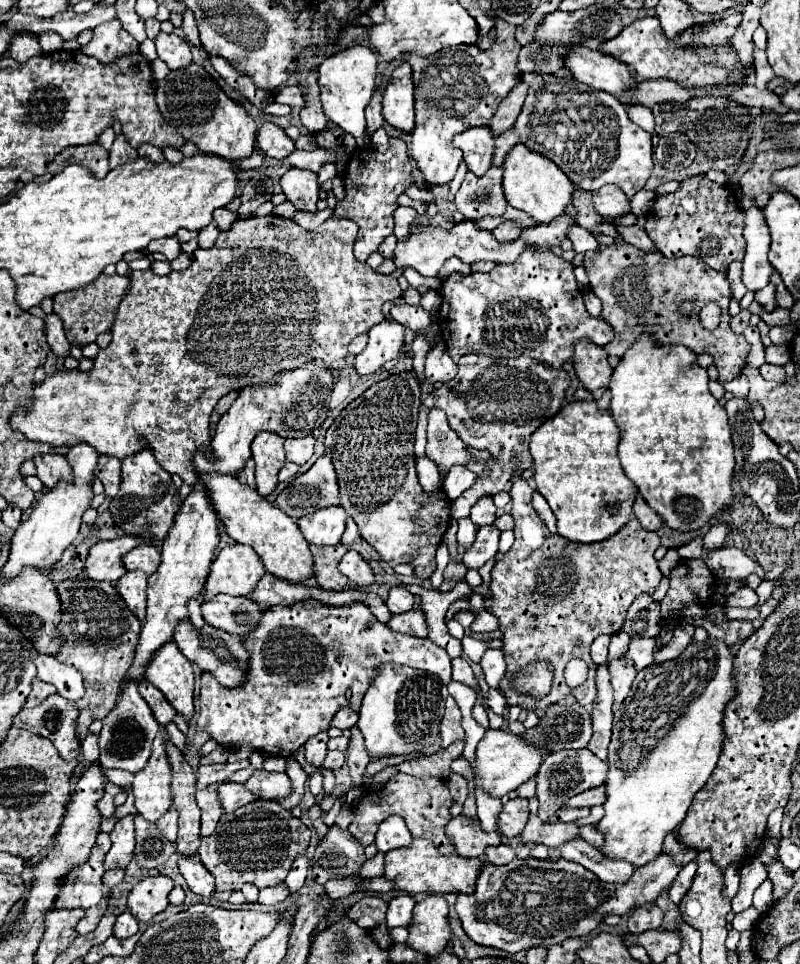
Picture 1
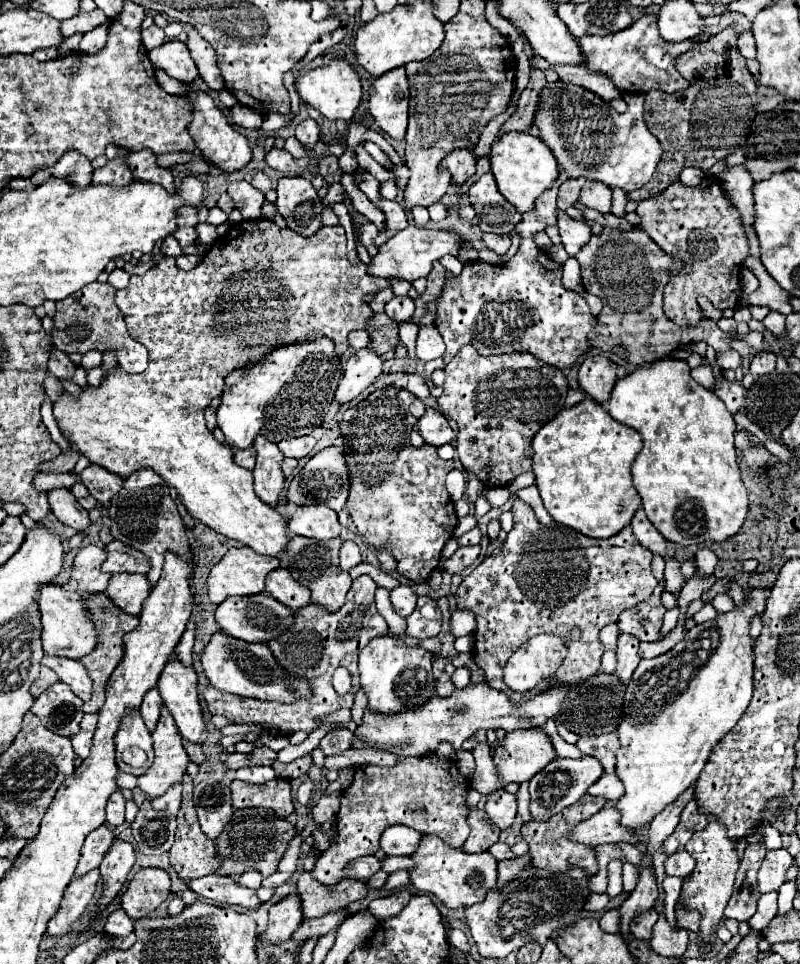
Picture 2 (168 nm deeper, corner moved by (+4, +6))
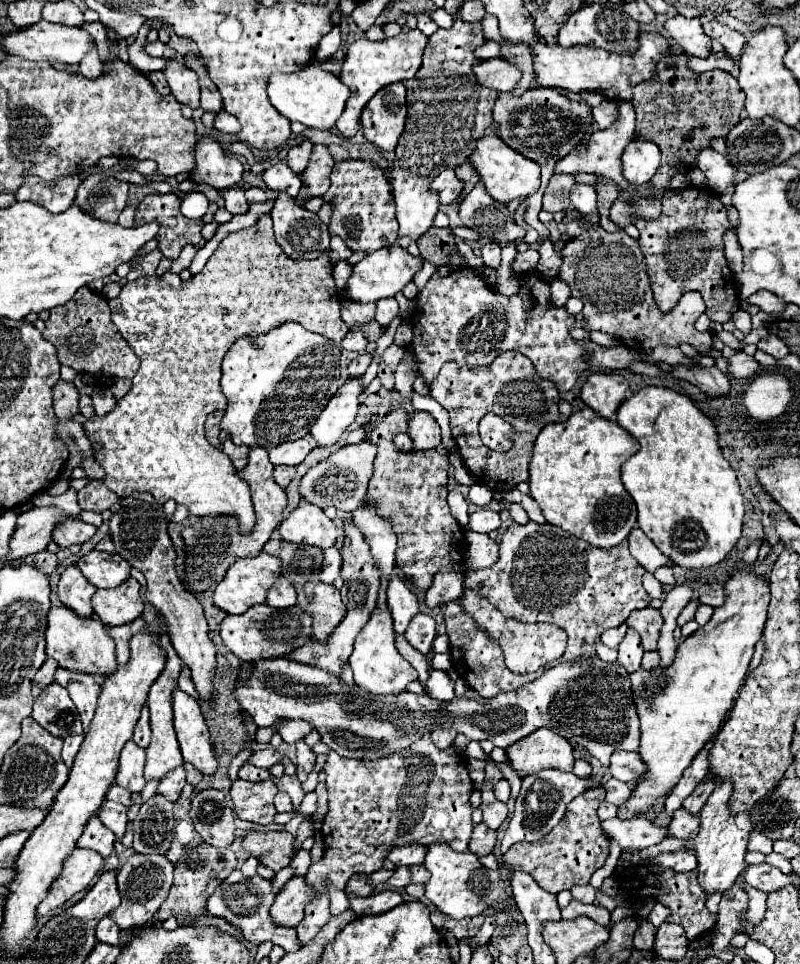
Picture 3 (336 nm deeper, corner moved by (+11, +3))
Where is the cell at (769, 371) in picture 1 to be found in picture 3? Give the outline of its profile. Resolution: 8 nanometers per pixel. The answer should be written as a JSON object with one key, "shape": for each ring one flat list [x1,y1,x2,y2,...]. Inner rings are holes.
{"shape":[[743,351,735,353,735,355,729,359,729,373,735,375,737,379,741,379,741,377,751,377,751,375,755,375,757,369,759,369,759,363,757,363,751,355,747,355,747,353,743,353]]}

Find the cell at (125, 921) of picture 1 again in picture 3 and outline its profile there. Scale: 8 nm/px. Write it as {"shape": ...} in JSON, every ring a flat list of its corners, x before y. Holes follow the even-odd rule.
{"shape":[[109,915,97,925,97,941,109,943,109,945,119,943,119,927,115,925,113,919,109,919]]}

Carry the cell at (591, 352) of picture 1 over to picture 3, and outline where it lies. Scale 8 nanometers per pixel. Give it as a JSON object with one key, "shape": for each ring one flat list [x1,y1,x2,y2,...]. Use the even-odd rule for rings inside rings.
{"shape":[[591,373,581,389,581,399,597,415,613,419,619,403,627,397,627,381,617,373]]}

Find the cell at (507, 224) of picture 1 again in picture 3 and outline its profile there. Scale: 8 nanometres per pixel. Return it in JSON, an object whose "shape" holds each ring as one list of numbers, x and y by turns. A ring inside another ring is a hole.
{"shape":[[485,243,481,247,481,259,491,269,499,267,499,261,501,261,501,247,499,247,499,243]]}

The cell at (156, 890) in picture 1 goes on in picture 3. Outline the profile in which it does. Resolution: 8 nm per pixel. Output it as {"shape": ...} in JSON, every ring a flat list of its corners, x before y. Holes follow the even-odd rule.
{"shape":[[133,855,117,873,121,905,113,909,109,915,121,929,131,929,135,925,147,923,161,903,167,899,169,887,173,883,173,865,165,855]]}

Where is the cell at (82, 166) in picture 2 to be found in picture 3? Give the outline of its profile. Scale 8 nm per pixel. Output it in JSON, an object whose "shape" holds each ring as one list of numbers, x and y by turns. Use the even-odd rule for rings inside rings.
{"shape":[[63,175,49,183,39,179,33,187,35,193,21,193,21,189,19,189,15,193,15,197,17,197,17,201,41,203,51,213,61,213,75,201,75,193,77,193,79,185,81,185,79,175]]}

